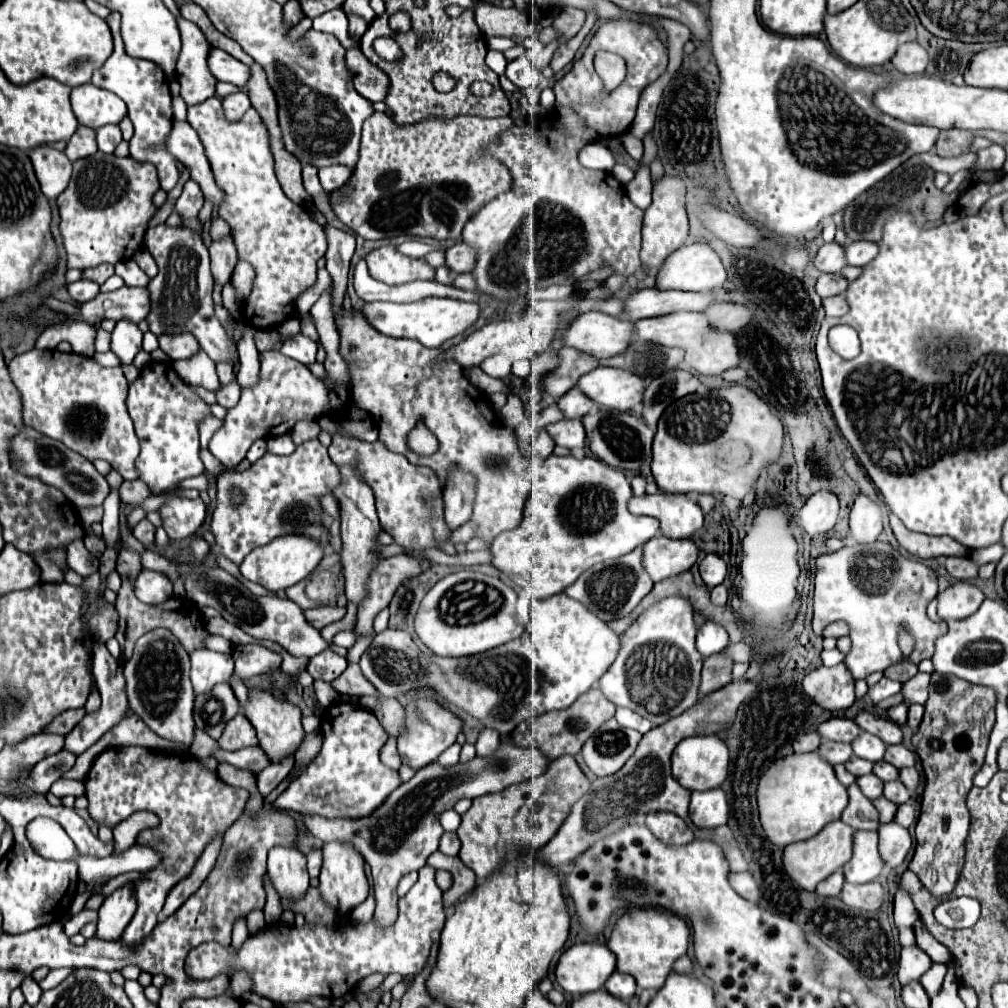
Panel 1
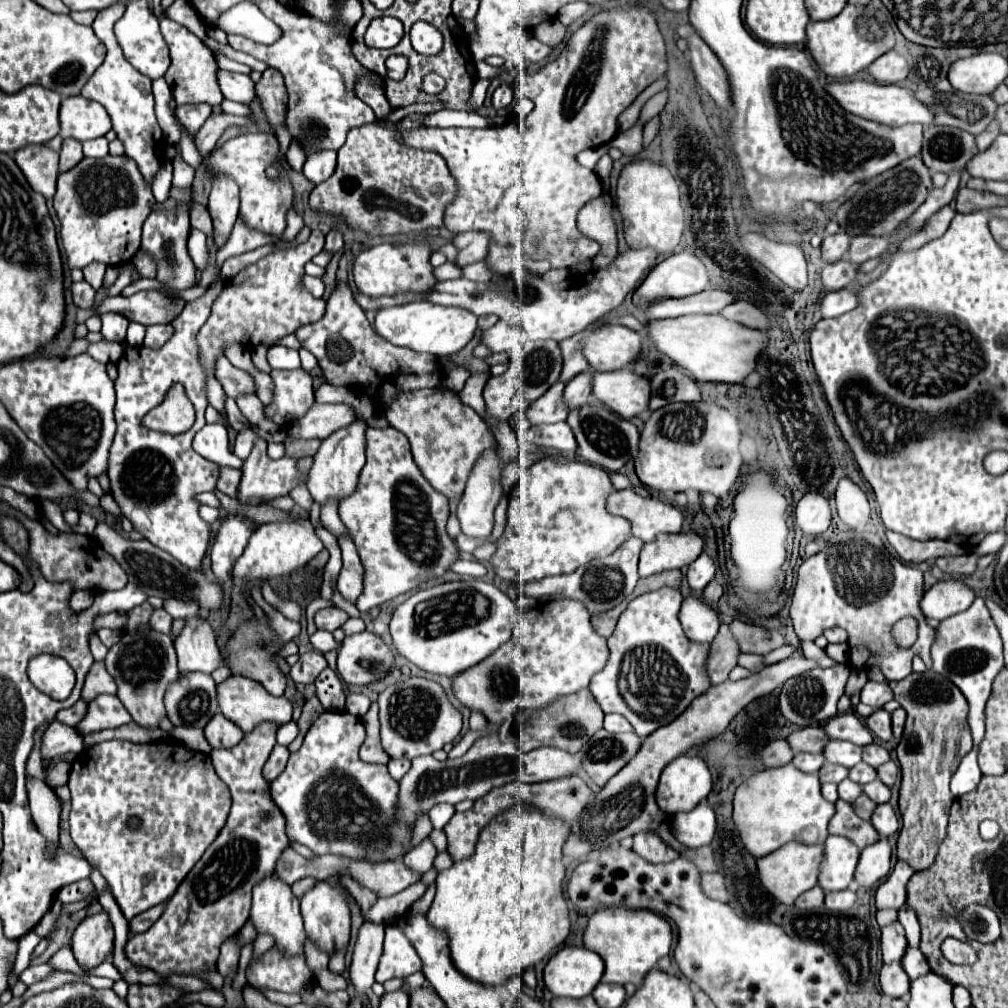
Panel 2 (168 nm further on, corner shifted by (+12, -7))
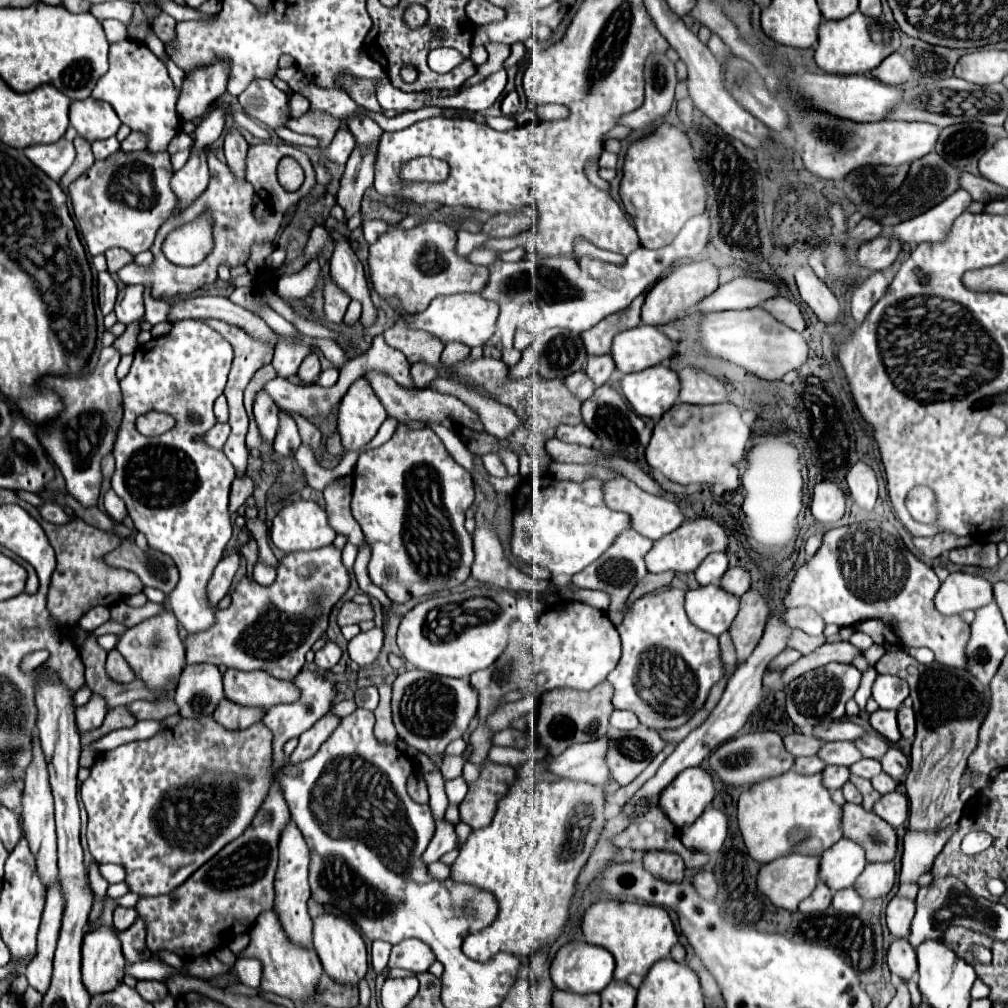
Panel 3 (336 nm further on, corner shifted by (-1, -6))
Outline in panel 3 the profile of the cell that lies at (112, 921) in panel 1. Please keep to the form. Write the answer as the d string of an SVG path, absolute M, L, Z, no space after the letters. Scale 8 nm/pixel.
M98 927L84 935L82 945L82 983L94 997L116 989L126 975L116 929Z

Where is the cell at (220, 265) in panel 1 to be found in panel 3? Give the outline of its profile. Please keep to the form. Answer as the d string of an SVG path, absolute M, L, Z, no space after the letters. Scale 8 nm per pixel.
M232 127L224 139L224 153L228 159L228 167L234 171L234 175L238 179L244 179L244 159L246 159L246 151L248 151L248 143L242 137L242 133Z

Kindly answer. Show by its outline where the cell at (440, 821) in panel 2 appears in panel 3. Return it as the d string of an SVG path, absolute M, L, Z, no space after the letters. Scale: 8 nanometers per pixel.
M462 775L456 777L456 779L452 779L452 781L446 781L446 795L448 795L448 799L454 805L460 805L464 801L466 791L468 791L468 785L466 785L466 781L464 781Z

